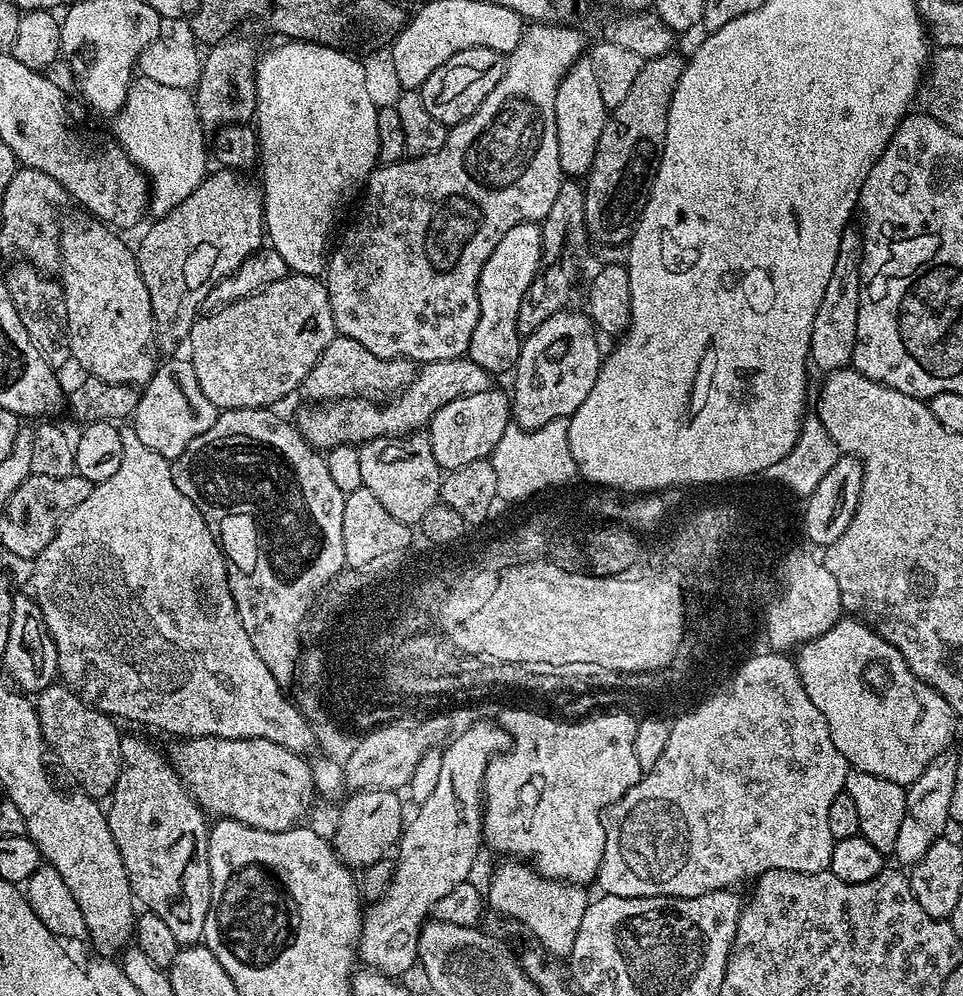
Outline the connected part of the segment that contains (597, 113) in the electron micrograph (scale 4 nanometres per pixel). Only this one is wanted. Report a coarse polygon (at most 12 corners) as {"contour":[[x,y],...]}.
{"contour":[[591,57],[555,94],[560,171],[587,175],[609,109]]}

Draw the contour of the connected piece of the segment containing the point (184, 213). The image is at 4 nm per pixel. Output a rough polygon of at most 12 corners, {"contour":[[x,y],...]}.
{"contour":[[221,167],[138,247],[154,340],[265,243],[264,194]]}

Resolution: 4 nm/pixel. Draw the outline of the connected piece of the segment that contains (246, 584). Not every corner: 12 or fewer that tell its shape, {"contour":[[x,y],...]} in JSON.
{"contour":[[229,408],[171,461],[250,637],[302,652],[346,567],[327,459]]}

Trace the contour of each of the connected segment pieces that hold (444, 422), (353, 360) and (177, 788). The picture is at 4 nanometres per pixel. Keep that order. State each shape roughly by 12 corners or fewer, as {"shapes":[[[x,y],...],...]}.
{"shapes":[[[507,391],[446,402],[426,425],[434,462],[487,460],[512,420]],[[337,334],[306,374],[312,402],[392,394],[415,360],[378,358]],[[144,736],[106,808],[132,895],[199,945],[209,821]]]}

